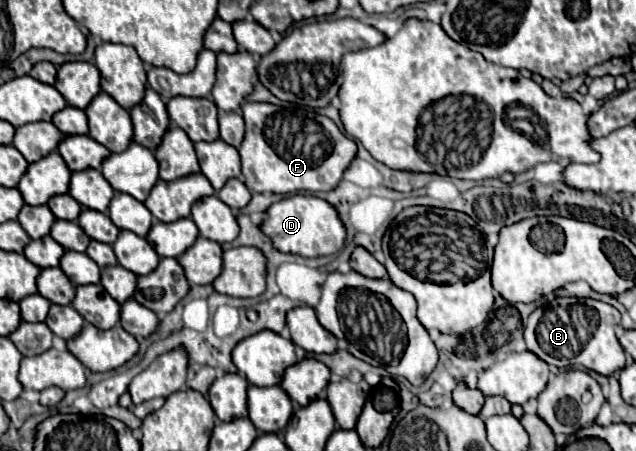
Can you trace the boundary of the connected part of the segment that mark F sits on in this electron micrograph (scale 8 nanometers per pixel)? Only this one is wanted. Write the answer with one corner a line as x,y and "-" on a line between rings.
244,102
242,116
246,122
246,134
238,152
242,158
244,184
252,192
290,194
290,192
332,190
336,188
344,170
356,156
356,142
344,136
330,118
316,114
310,108
282,108
282,106
264,104
264,102

